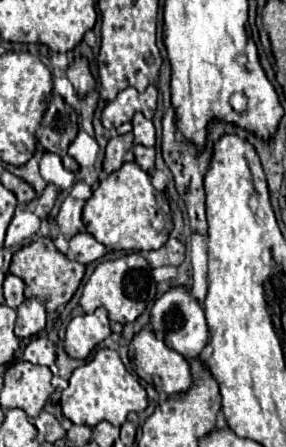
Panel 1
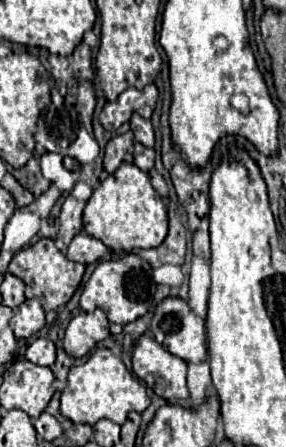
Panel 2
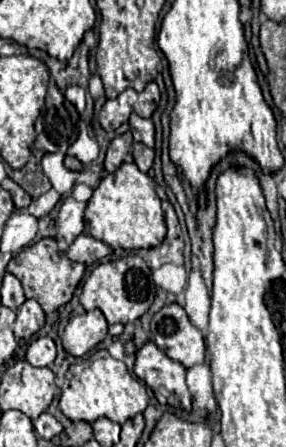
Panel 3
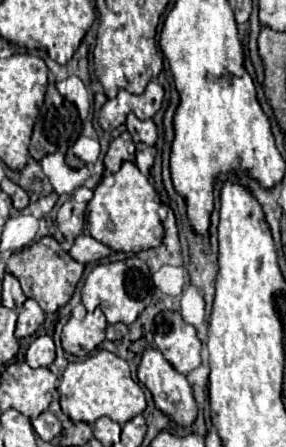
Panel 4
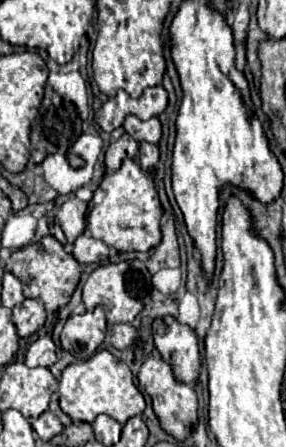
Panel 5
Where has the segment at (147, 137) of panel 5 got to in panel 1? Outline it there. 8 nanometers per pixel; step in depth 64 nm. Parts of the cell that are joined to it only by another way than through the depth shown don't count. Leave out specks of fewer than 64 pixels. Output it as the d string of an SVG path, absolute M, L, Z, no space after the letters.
M140 112L134 114L134 120L132 120L132 126L134 126L134 142L136 144L144 144L144 146L154 146L156 142L156 136L154 136L154 124L152 120L146 120Z

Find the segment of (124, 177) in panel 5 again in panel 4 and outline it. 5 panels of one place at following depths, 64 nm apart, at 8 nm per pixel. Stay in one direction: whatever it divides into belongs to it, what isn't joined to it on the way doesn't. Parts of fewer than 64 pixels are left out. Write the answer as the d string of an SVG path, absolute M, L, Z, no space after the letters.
M124 162L116 174L104 176L94 188L94 198L88 202L86 230L98 242L118 252L142 252L162 244L164 228L158 216L160 198L148 178L138 170L134 162Z

